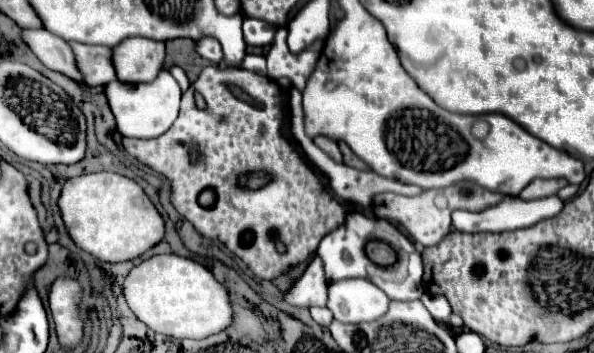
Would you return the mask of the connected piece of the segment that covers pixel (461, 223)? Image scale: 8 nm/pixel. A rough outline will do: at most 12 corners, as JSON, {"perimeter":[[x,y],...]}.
{"perimeter":[[558,195],[504,197],[482,213],[454,211],[454,229],[514,231],[556,217]]}

